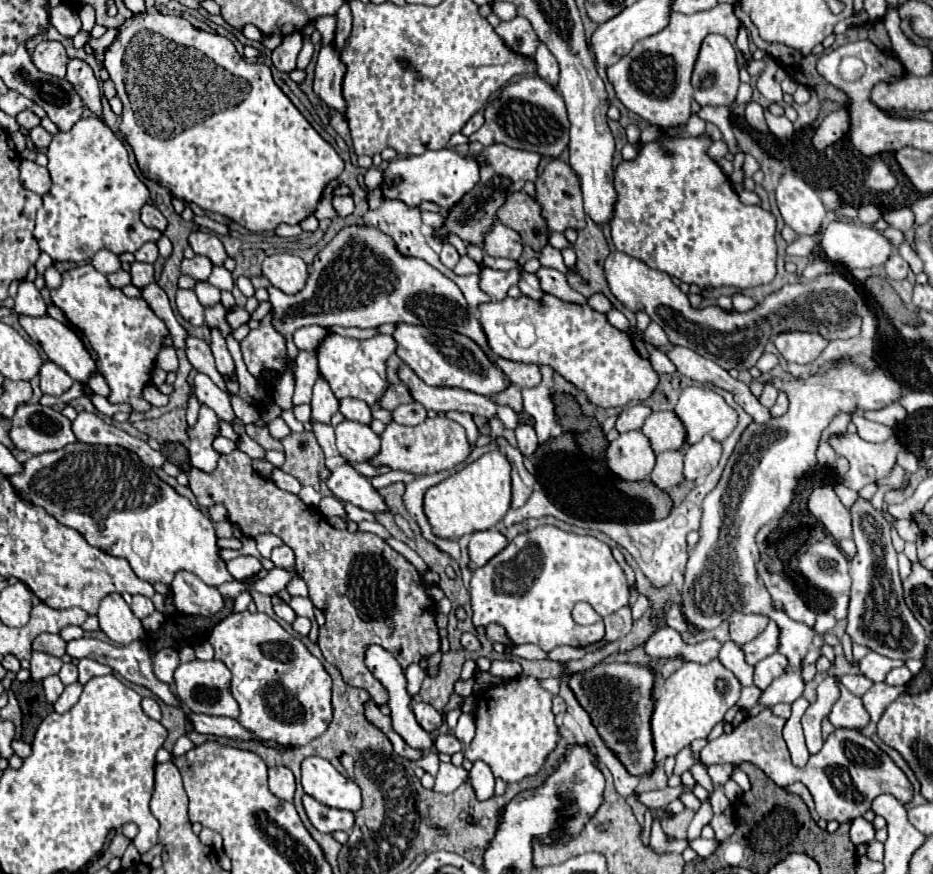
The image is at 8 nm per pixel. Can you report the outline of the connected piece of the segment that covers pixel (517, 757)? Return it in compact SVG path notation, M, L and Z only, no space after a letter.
M522 674L492 686L490 690L480 690L474 694L474 700L476 736L464 746L464 758L470 762L486 762L492 768L494 778L500 778L506 784L536 776L562 738L552 714L552 694L540 686L538 678Z

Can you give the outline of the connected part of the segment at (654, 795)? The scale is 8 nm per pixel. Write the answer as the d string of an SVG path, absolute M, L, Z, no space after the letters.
M680 784L680 786L676 786L676 788L664 788L664 790L656 790L656 792L636 792L634 794L634 798L640 802L640 804L644 804L644 806L648 806L648 808L664 808L664 806L668 806L672 800L676 800L676 798L680 798L680 794L684 794L684 792L692 792L690 788L686 788L684 784Z

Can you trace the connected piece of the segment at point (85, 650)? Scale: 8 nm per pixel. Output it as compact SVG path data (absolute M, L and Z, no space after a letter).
M80 638L80 640L72 640L68 642L68 648L66 652L72 656L72 658L90 658L90 660L96 660L100 664L106 664L110 666L114 672L120 672L120 676L124 676L126 680L134 682L134 684L140 684L140 686L146 686L148 690L152 690L164 704L168 706L180 706L180 700L178 696L172 692L172 688L164 682L160 682L154 672L152 672L152 666L150 666L150 654L148 654L148 648L142 644L142 642L132 642L132 644L126 644L126 646L116 646L116 644L108 644L108 642L102 642L102 640L96 640L96 638Z

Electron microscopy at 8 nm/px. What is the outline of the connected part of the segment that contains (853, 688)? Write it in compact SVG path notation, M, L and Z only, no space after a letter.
M864 674L845 675L841 681L856 696L864 696L873 685L873 682L868 680Z

